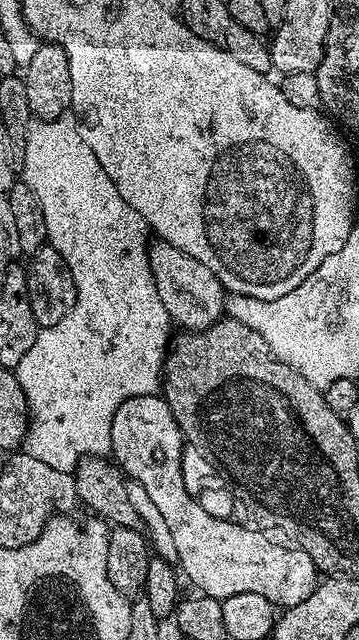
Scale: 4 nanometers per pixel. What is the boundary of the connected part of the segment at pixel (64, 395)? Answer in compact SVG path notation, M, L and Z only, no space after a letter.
M70 116L52 119L50 121L31 121L30 130L27 132L27 147L20 157L20 178L26 183L32 192L36 192L36 200L40 200L40 208L44 208L44 224L49 245L64 256L64 264L68 264L68 272L72 272L72 280L76 284L76 304L60 324L43 326L36 336L36 344L28 348L24 360L16 367L18 383L26 397L26 409L30 411L30 426L26 429L24 443L25 453L36 456L44 464L52 468L60 468L60 472L73 472L78 467L81 458L106 456L111 453L110 441L112 440L112 416L116 416L116 408L124 404L124 400L132 400L136 396L148 396L158 394L162 388L162 367L166 365L168 347L172 341L172 323L168 312L164 309L164 303L156 292L156 280L152 280L152 268L150 267L150 243L152 231L146 221L116 192L116 184L108 180L108 172L100 168L100 160L96 160L96 152L88 148L88 144L82 139L82 131L75 119Z

